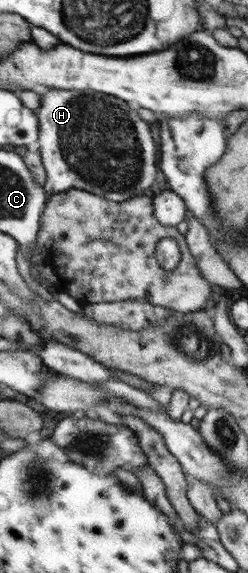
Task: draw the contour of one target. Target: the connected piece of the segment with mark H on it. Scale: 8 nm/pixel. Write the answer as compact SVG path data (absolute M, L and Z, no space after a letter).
M51 88L41 94L41 106L35 111L40 117L39 153L46 172L44 186L49 193L75 188L121 203L133 195L143 195L143 191L155 181L157 149L149 125L141 121L137 111L133 111L121 98L89 89Z

